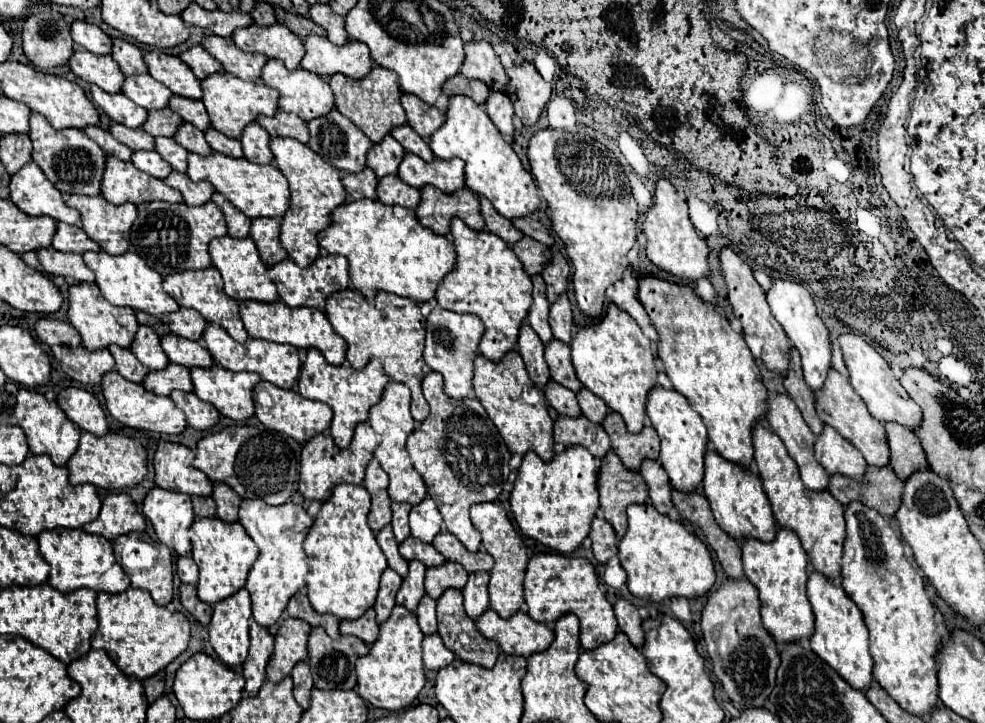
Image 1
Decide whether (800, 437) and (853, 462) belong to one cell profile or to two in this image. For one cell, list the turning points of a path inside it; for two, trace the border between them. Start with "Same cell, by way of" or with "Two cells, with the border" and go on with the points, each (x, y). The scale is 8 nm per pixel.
Two cells, with the border (816, 436), (816, 439), (814, 440), (815, 457), (817, 458), (817, 461), (824, 467), (824, 470), (828, 471), (830, 474)

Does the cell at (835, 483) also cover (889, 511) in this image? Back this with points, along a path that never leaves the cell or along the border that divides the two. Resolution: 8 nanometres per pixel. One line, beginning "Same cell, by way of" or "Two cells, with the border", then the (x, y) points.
Same cell, by way of (864, 491)

